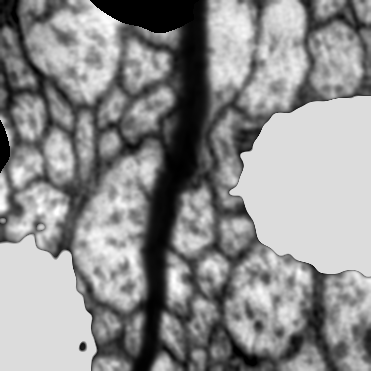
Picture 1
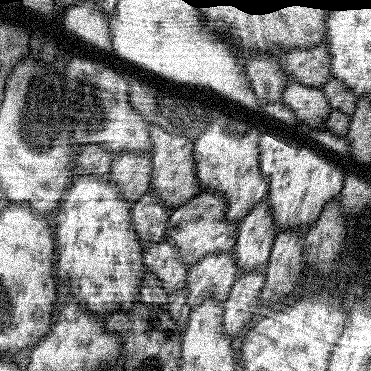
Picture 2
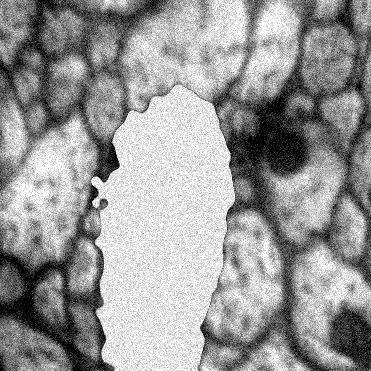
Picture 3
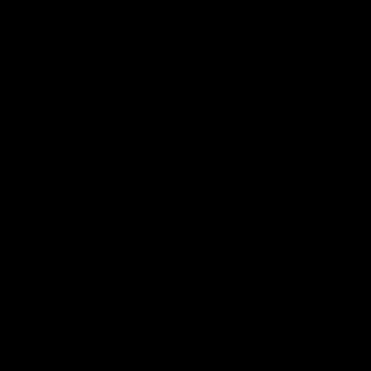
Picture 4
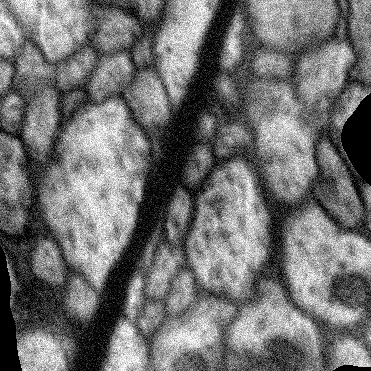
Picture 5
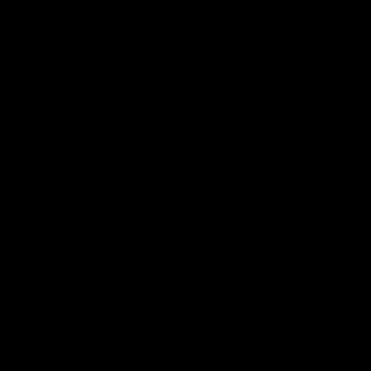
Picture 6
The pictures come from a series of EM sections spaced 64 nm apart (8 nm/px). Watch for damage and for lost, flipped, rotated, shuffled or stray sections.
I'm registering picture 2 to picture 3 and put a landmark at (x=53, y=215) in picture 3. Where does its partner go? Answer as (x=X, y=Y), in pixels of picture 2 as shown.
(x=294, y=169)

